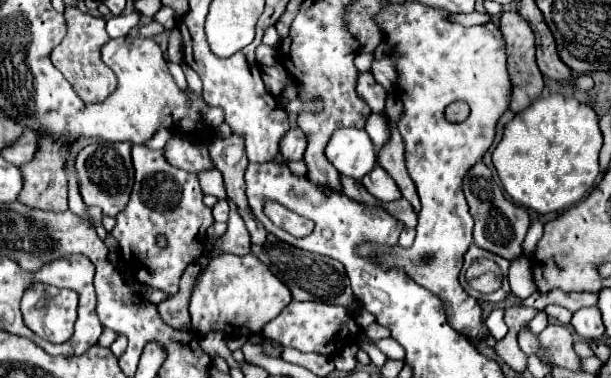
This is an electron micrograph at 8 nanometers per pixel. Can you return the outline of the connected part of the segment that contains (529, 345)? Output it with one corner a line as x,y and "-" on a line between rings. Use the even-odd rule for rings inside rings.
522,329
522,331
518,333
518,344
526,355
536,355
536,351
538,351
538,339
536,339
536,335
530,333
528,329

